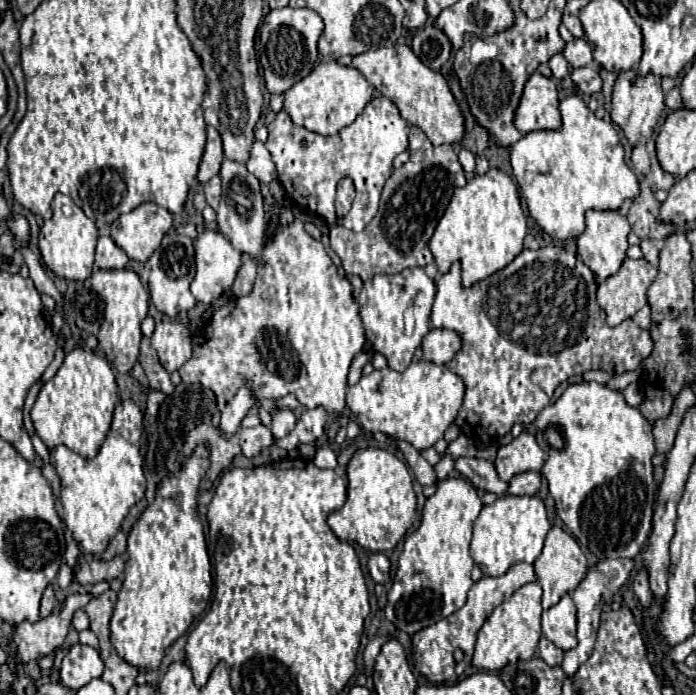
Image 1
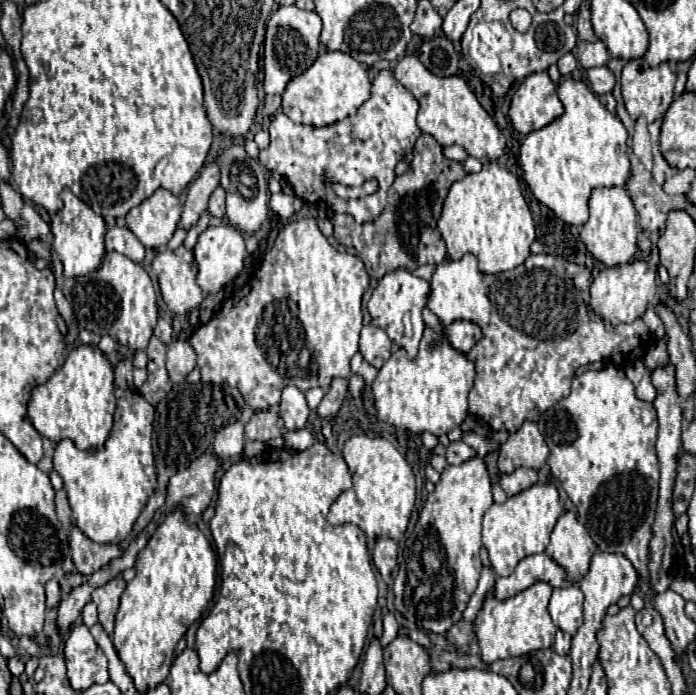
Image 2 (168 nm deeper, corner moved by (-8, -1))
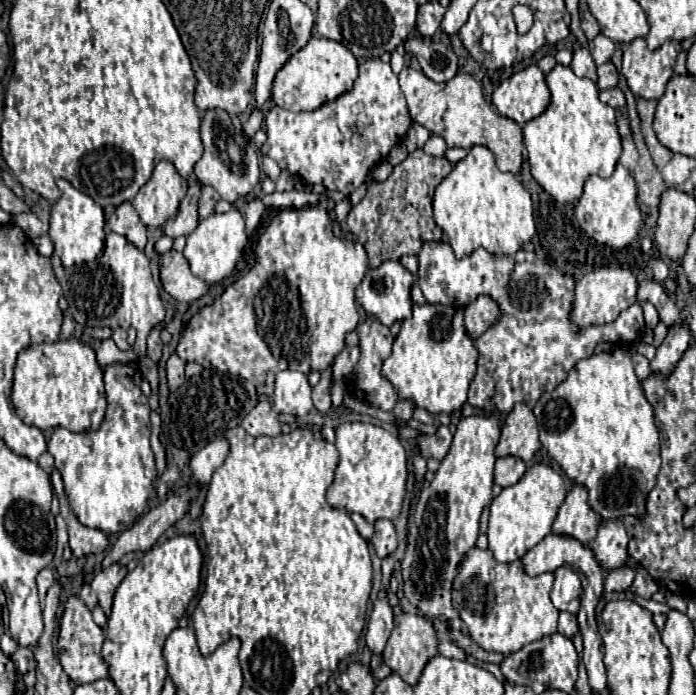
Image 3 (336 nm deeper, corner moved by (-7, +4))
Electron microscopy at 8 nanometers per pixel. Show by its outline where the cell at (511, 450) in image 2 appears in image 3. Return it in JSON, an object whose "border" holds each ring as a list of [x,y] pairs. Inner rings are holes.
{"border":[[[517,404],[505,416],[505,424],[503,424],[495,454],[497,454],[497,458],[511,454],[511,456],[517,456],[517,458],[529,462],[539,448],[541,448],[541,444],[539,444],[537,420],[525,404]]]}

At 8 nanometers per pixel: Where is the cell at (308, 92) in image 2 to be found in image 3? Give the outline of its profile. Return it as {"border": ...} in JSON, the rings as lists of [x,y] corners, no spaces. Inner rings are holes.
{"border":[[[311,38],[303,50],[299,50],[291,60],[277,72],[273,82],[273,100],[277,106],[291,112],[309,112],[317,110],[325,102],[349,92],[357,80],[359,68],[357,60],[349,48],[327,38]]]}

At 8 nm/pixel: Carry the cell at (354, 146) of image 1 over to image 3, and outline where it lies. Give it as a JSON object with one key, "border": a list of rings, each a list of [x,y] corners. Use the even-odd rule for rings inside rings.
{"border":[[[379,58],[359,66],[359,78],[353,90],[313,112],[289,112],[273,106],[265,116],[267,142],[261,154],[273,158],[281,170],[303,178],[307,184],[323,184],[349,196],[363,184],[371,182],[371,170],[383,162],[389,150],[403,140],[413,120],[399,80],[391,66]]]}

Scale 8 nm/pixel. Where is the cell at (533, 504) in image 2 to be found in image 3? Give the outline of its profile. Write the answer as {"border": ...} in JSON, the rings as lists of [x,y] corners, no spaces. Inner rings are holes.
{"border":[[[537,464],[525,472],[525,476],[515,484],[505,488],[497,498],[493,498],[489,508],[489,550],[497,562],[515,562],[525,556],[535,544],[539,544],[549,532],[557,516],[561,502],[565,500],[563,478],[551,468]]]}

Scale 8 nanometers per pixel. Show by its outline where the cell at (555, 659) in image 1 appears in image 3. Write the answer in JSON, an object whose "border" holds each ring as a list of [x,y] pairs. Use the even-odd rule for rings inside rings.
{"border":[[[569,612],[559,614],[559,634],[565,634],[567,638],[573,638],[579,632],[577,628],[577,618]]]}

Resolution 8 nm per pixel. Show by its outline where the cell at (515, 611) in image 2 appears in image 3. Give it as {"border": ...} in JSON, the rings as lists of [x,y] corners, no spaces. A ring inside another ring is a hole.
{"border":[[[471,548],[453,582],[453,606],[459,610],[477,646],[487,652],[511,654],[529,642],[557,632],[559,612],[549,600],[551,586],[551,572],[531,578],[523,574],[521,562],[499,564],[489,550]]]}

